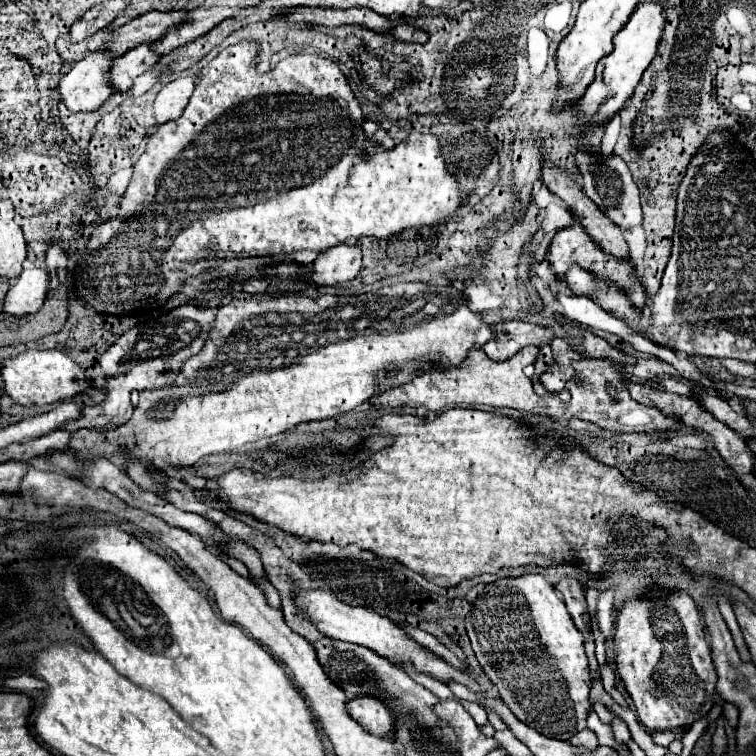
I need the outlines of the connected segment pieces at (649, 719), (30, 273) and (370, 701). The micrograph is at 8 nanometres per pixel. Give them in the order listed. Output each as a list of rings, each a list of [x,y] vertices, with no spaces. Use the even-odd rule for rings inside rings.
[[[683,590],[631,600],[615,616],[615,624],[617,674],[625,682],[639,722],[647,730],[683,728],[711,712],[715,706],[717,672],[701,630],[699,610]]]
[[[27,268],[11,280],[11,288],[5,296],[5,306],[3,312],[11,314],[15,318],[35,314],[47,294],[49,286],[49,274],[45,268]]]
[[[361,696],[349,702],[349,714],[371,734],[375,736],[389,736],[393,730],[393,718],[387,706],[371,696]]]

